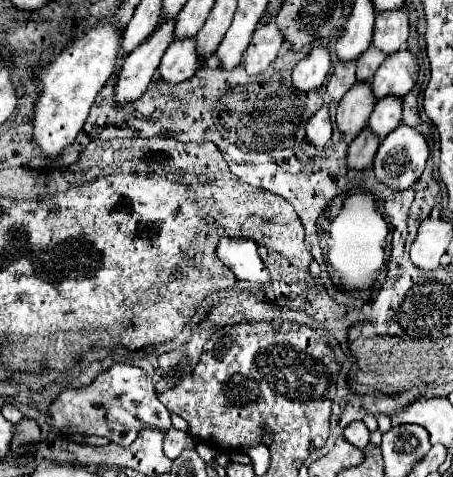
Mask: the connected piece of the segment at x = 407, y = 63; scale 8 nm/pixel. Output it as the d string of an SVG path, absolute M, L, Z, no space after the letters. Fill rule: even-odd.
M402 48L398 54L390 54L376 74L372 76L372 90L376 98L384 98L388 94L406 96L418 78L418 58L412 50Z

